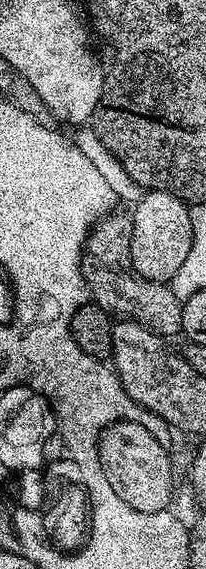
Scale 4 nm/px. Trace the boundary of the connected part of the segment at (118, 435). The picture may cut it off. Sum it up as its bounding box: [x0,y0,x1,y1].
[98,419,173,512]

